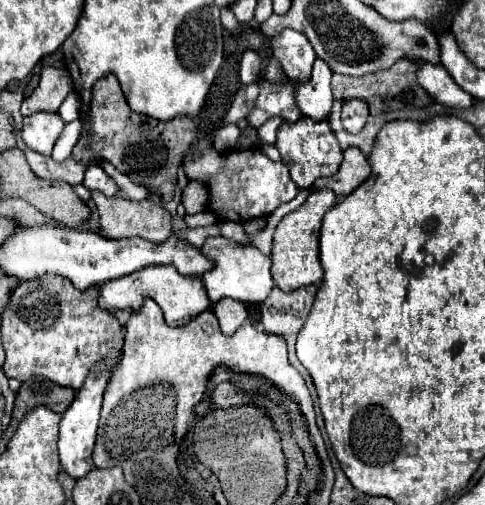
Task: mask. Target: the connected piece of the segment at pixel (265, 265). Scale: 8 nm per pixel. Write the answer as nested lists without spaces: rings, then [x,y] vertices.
[[[207,238],[203,244],[203,254],[215,262],[215,268],[203,276],[205,290],[213,302],[219,302],[223,298],[233,298],[241,302],[253,302],[261,304],[269,292],[273,290],[273,278],[271,278],[271,258],[261,254],[255,246],[243,246],[229,238]]]

